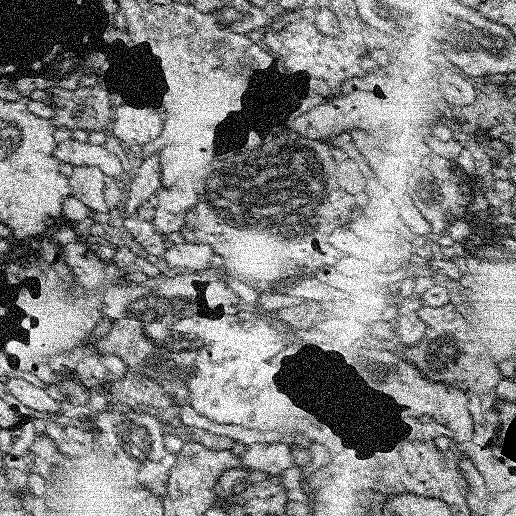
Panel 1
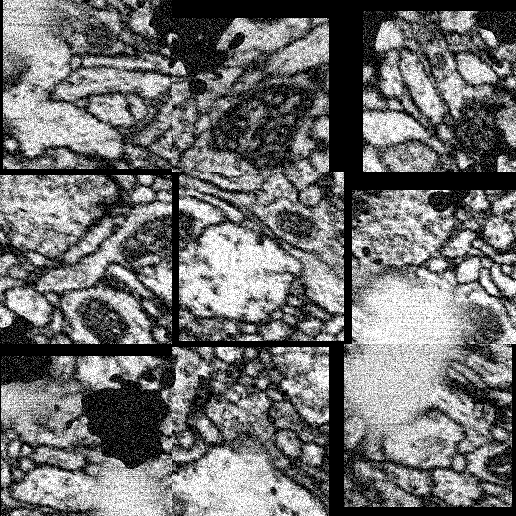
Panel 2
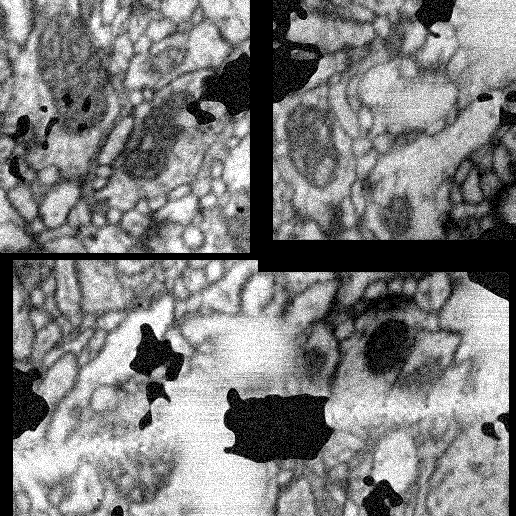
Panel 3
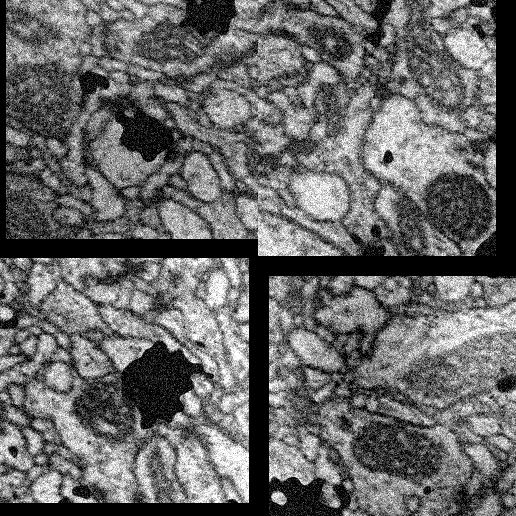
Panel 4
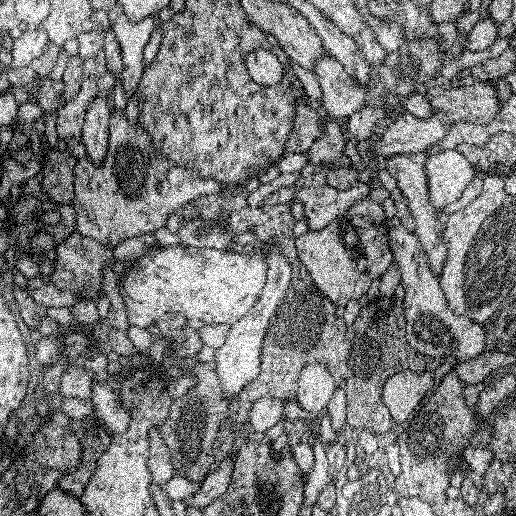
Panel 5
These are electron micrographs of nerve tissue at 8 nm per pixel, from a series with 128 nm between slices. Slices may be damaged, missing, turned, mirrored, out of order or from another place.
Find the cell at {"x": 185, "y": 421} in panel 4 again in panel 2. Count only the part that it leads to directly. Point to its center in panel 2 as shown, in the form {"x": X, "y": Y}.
{"x": 392, "y": 81}

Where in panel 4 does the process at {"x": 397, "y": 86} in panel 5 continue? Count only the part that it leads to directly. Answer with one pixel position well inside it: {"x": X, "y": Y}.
{"x": 237, "y": 73}

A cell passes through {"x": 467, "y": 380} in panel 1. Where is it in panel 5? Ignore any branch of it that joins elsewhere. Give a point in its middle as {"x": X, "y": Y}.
{"x": 259, "y": 488}

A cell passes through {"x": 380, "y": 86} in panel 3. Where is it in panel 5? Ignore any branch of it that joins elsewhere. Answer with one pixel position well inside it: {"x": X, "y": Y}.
{"x": 448, "y": 172}

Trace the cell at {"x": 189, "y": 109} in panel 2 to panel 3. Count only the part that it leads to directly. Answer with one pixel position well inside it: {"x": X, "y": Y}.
{"x": 329, "y": 34}

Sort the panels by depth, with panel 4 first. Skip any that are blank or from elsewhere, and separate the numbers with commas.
4, 3, 1, 2, 5

